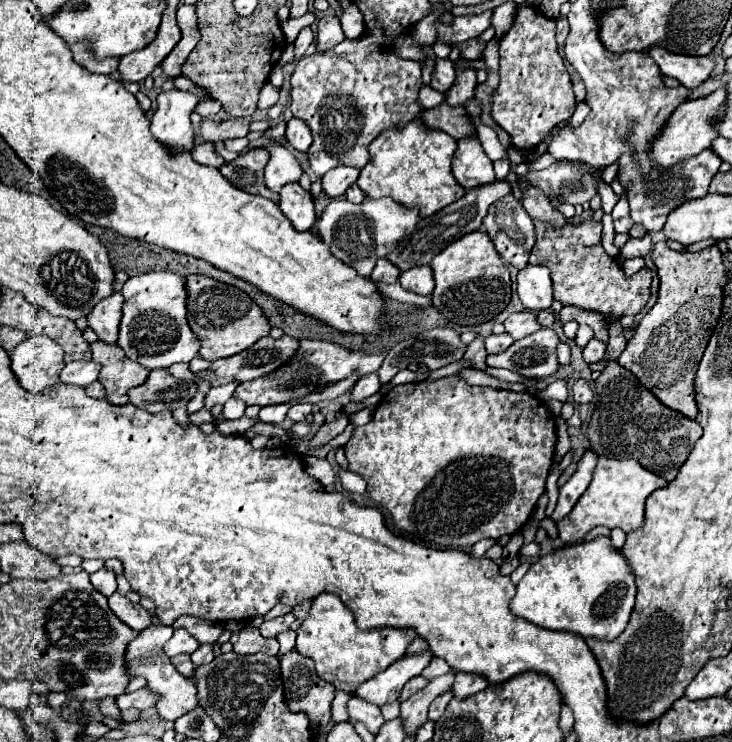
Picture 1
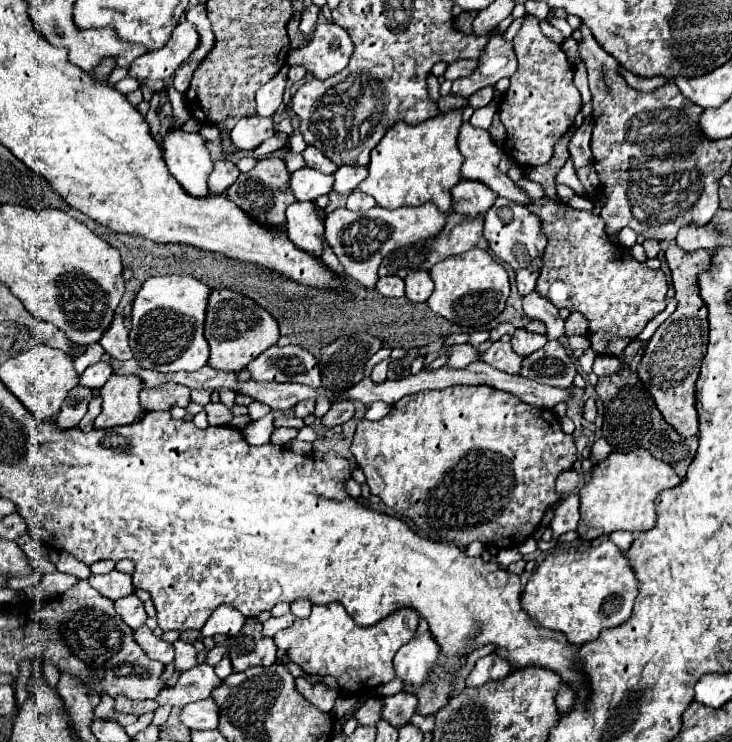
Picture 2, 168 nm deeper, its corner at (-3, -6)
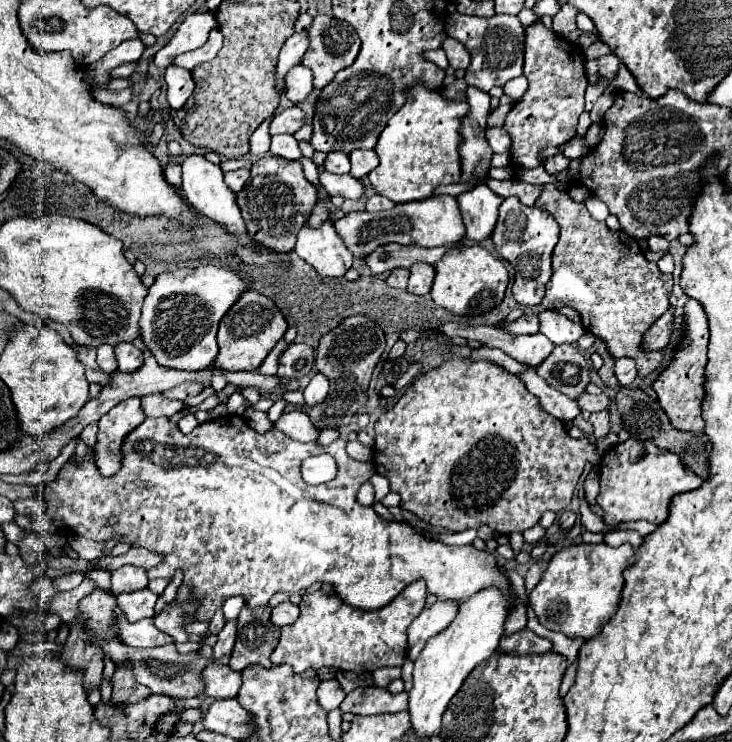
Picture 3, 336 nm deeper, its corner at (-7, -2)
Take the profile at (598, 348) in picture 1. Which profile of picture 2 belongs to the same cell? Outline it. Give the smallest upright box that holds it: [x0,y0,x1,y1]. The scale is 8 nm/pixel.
[593,356,621,376]

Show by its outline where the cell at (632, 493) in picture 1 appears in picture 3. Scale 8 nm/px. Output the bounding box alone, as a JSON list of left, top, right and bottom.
[597,438,703,526]

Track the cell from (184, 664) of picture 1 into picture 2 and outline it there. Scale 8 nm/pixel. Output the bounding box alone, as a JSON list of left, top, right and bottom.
[173,640,197,672]

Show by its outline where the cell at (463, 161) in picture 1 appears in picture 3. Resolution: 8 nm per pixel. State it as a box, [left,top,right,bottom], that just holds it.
[457,184,503,240]

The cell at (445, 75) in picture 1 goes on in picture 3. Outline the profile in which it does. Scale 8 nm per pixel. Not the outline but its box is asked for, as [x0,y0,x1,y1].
[447,12,523,92]

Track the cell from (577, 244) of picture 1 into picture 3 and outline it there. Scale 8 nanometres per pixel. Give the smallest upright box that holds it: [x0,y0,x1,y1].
[535,184,673,376]

